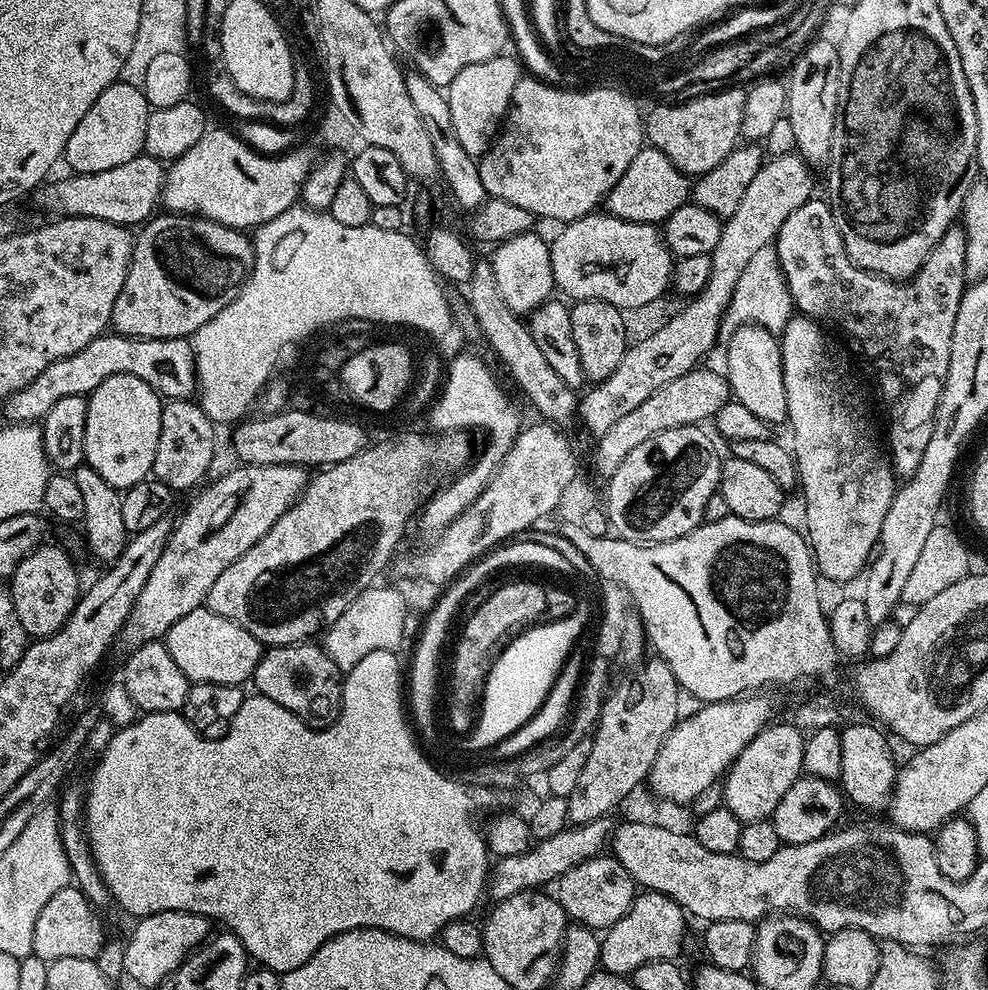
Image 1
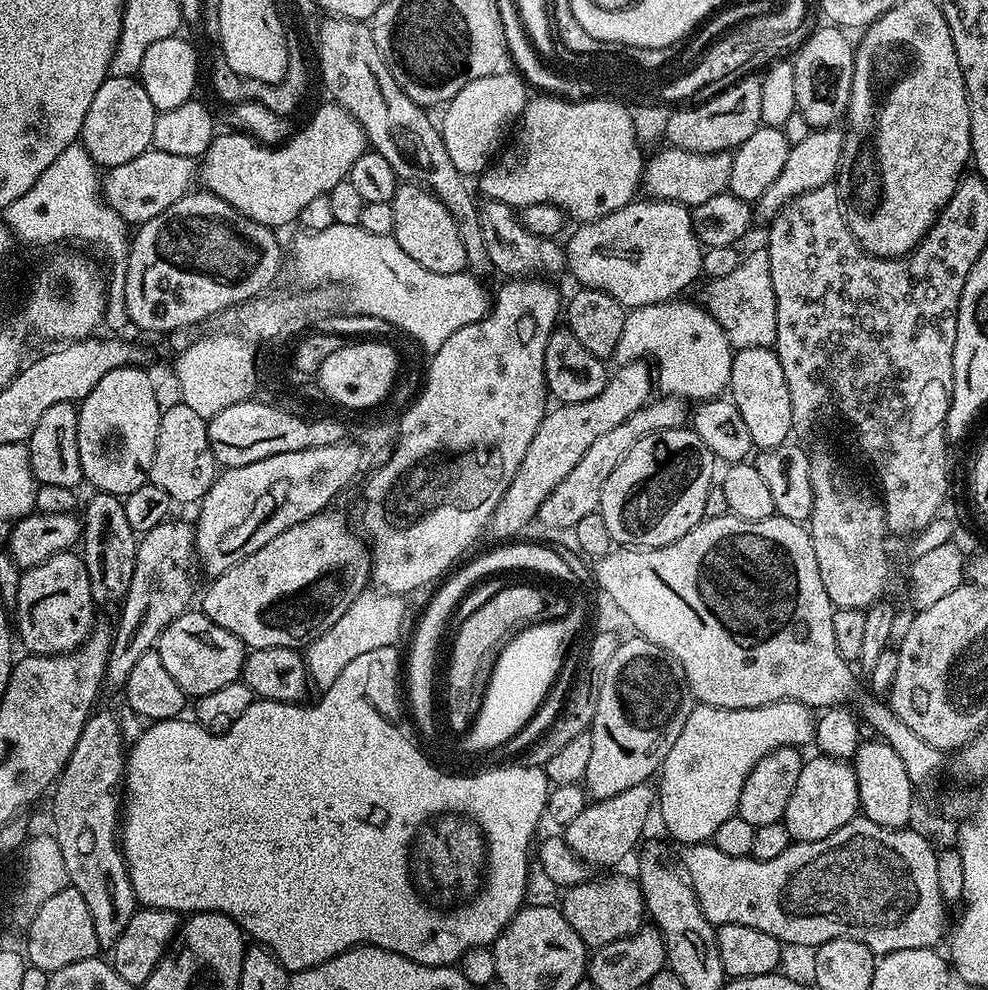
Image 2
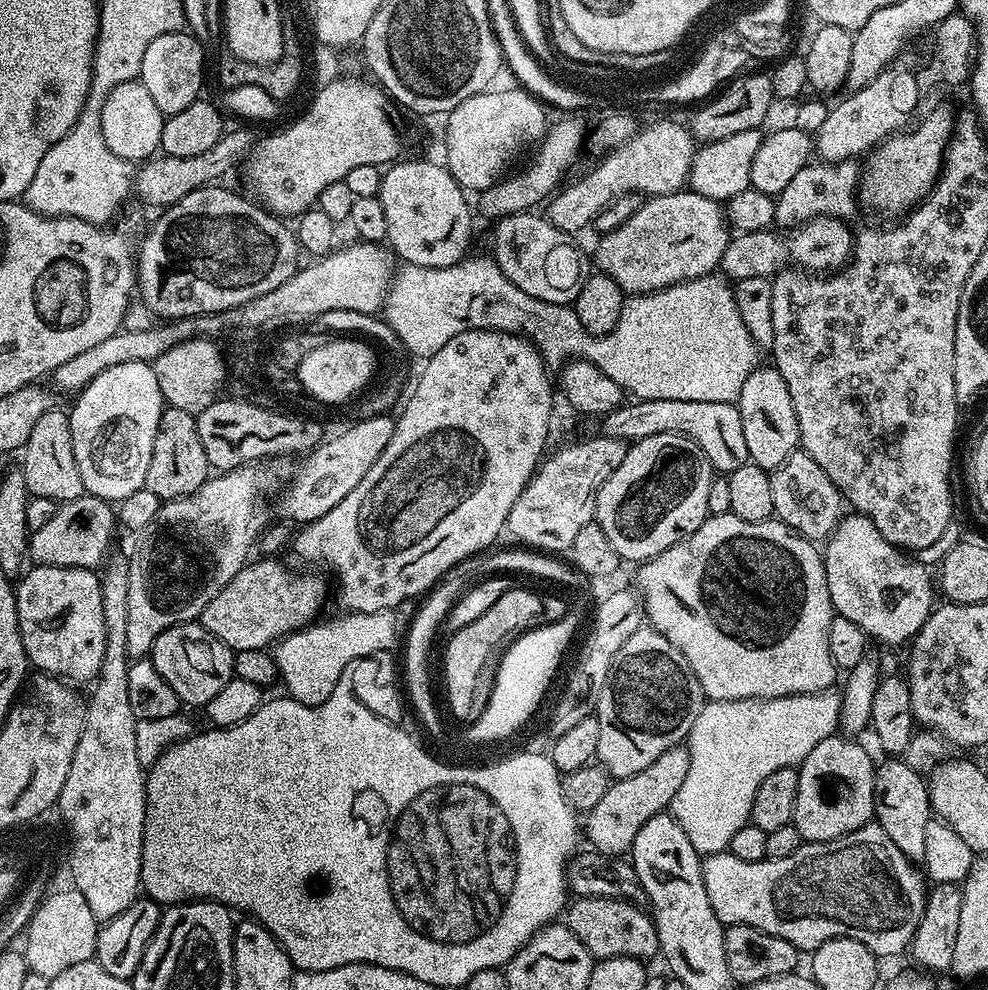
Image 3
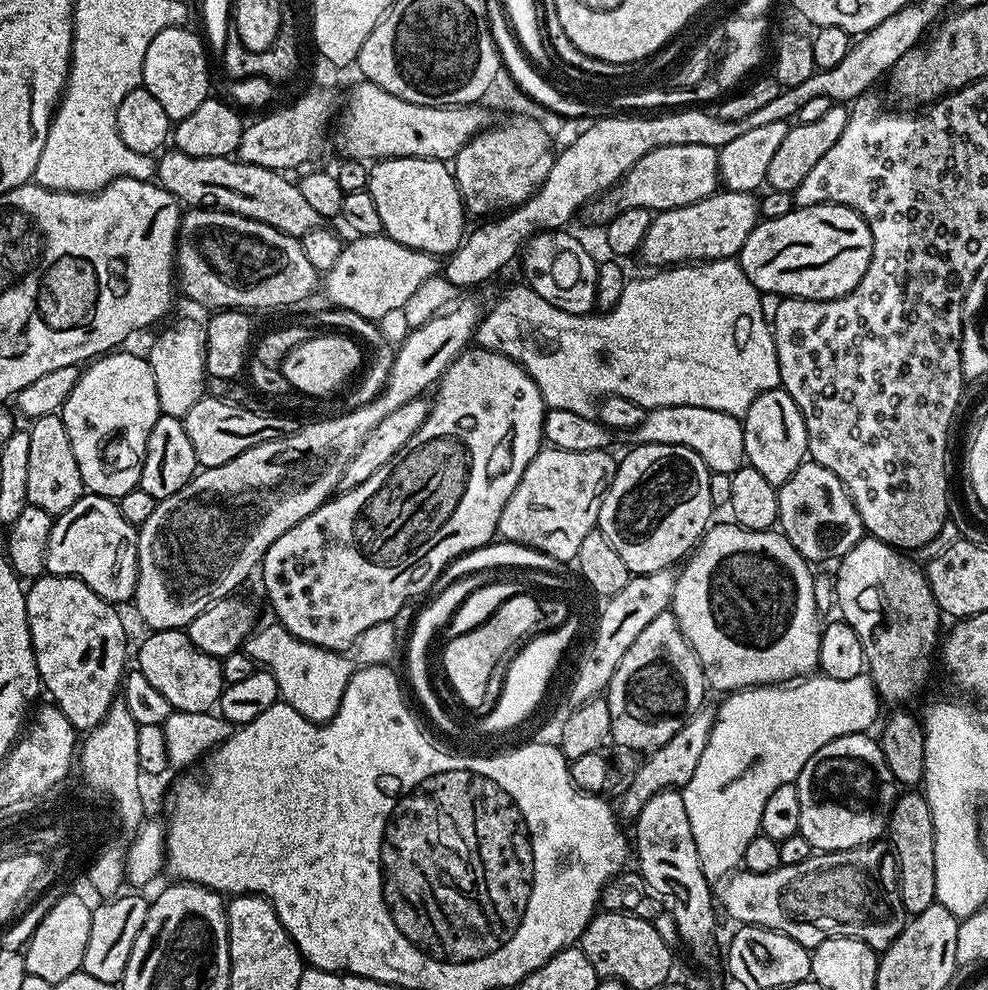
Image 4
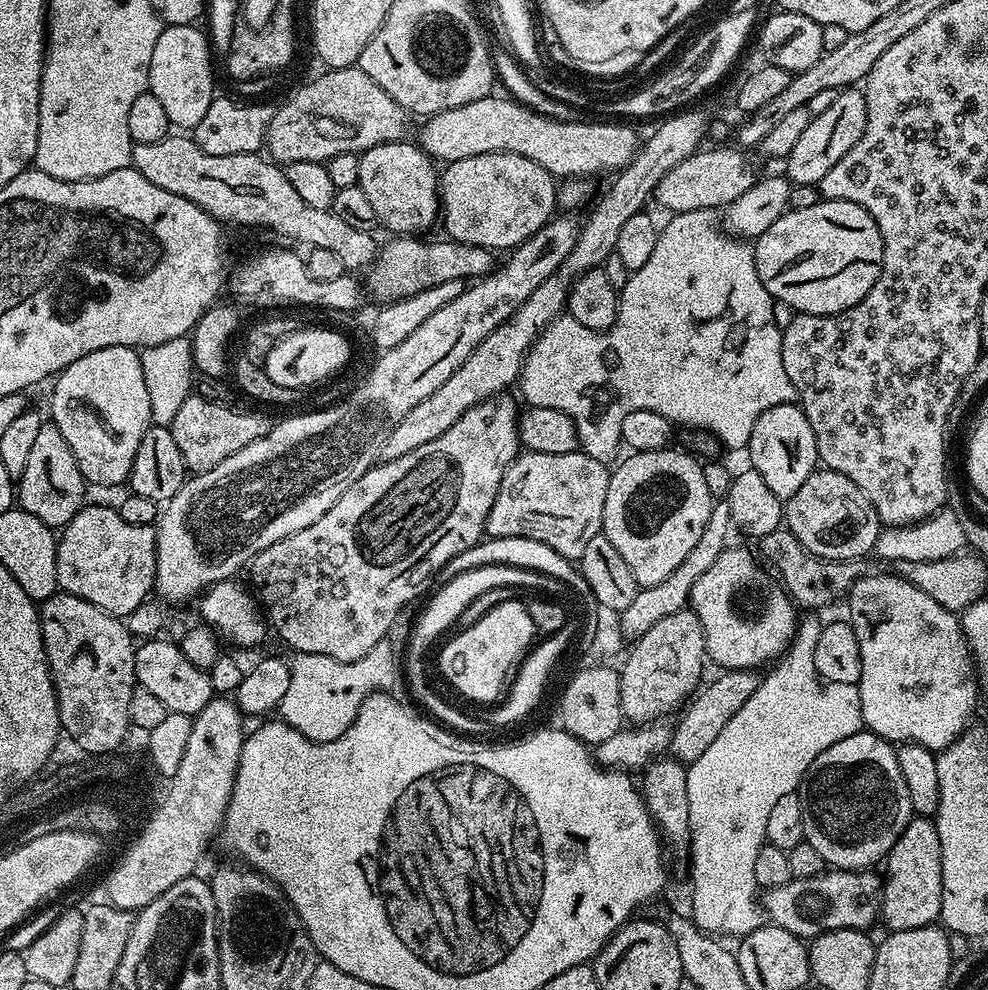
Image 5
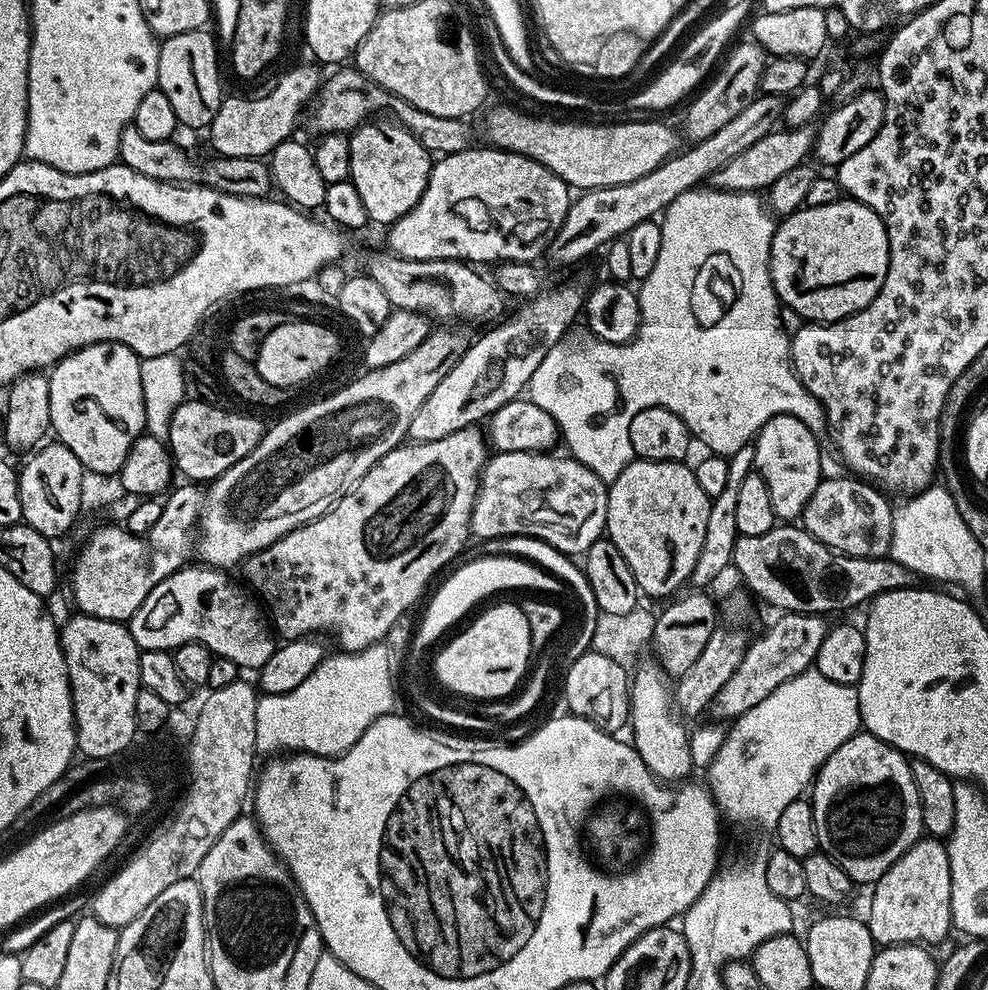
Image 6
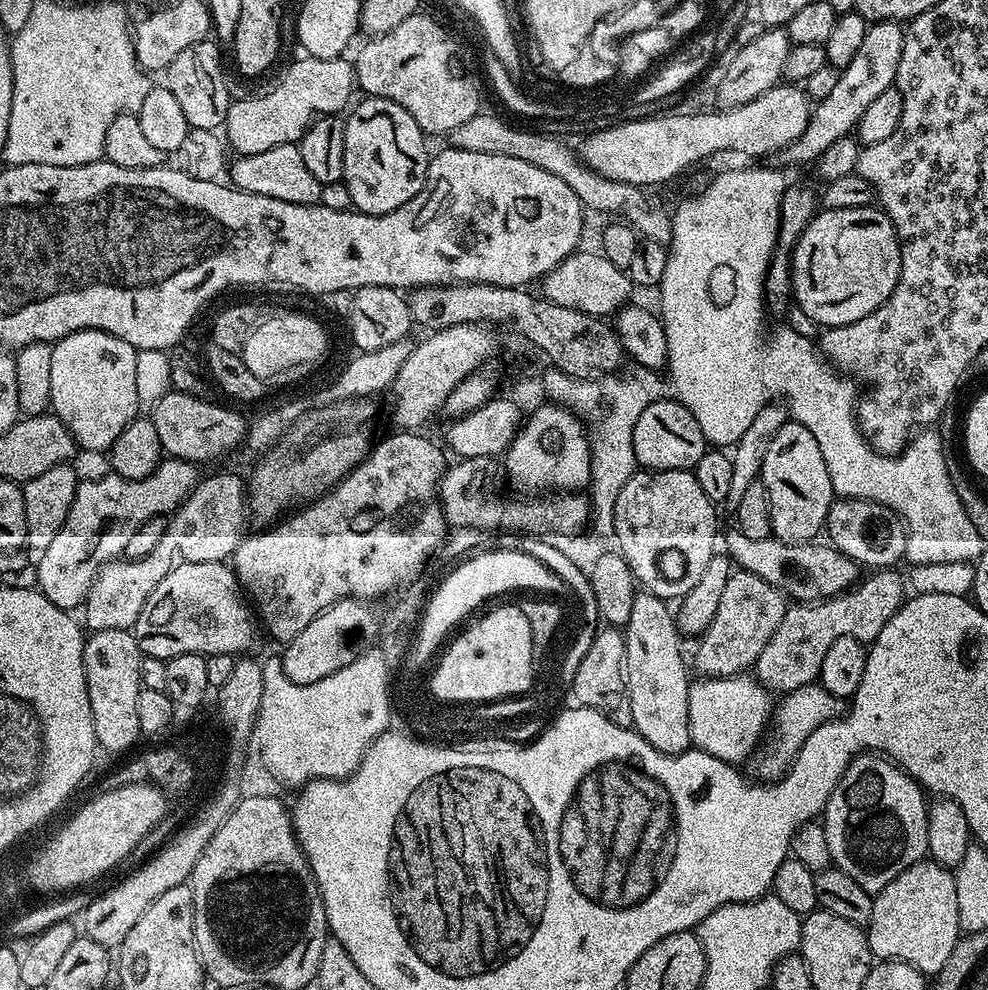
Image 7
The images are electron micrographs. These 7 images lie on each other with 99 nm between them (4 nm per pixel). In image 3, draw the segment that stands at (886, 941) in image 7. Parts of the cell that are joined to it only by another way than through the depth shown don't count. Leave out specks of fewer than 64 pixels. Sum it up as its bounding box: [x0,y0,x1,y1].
[874,758,930,861]

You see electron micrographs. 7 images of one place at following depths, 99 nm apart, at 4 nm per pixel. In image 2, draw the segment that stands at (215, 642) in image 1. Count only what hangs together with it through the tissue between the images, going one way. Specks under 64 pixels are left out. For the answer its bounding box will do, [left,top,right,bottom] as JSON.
[154,610,246,698]

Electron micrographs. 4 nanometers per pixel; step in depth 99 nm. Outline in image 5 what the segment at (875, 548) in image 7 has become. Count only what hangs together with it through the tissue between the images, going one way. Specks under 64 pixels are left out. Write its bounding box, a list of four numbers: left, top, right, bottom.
[783,467,882,560]

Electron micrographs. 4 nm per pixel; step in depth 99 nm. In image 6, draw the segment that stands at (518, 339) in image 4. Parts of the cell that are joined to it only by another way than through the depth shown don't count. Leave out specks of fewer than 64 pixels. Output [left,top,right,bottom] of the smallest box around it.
[526,186,826,485]

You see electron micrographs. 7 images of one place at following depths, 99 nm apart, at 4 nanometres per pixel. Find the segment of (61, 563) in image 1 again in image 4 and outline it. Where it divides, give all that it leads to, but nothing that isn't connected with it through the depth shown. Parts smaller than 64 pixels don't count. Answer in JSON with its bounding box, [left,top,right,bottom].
[26,576,129,734]

